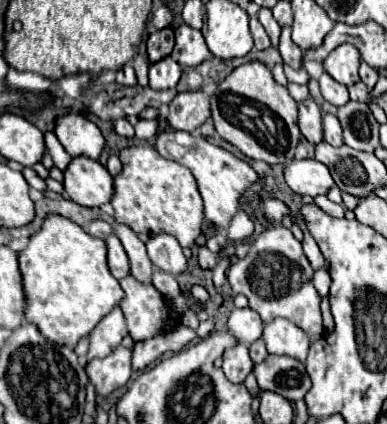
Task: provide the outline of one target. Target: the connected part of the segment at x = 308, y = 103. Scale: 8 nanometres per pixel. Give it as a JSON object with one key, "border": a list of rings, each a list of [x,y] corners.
{"border":[[[306,98],[298,104],[300,108],[300,130],[302,136],[310,142],[310,144],[318,144],[322,142],[322,112],[318,108],[318,104],[312,98]]]}

